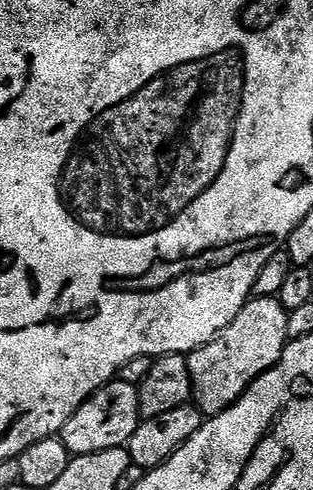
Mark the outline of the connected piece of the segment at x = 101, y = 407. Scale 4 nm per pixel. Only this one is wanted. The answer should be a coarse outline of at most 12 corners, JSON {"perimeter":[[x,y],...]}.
{"perimeter":[[113,379],[64,424],[69,454],[127,446],[140,391]]}

